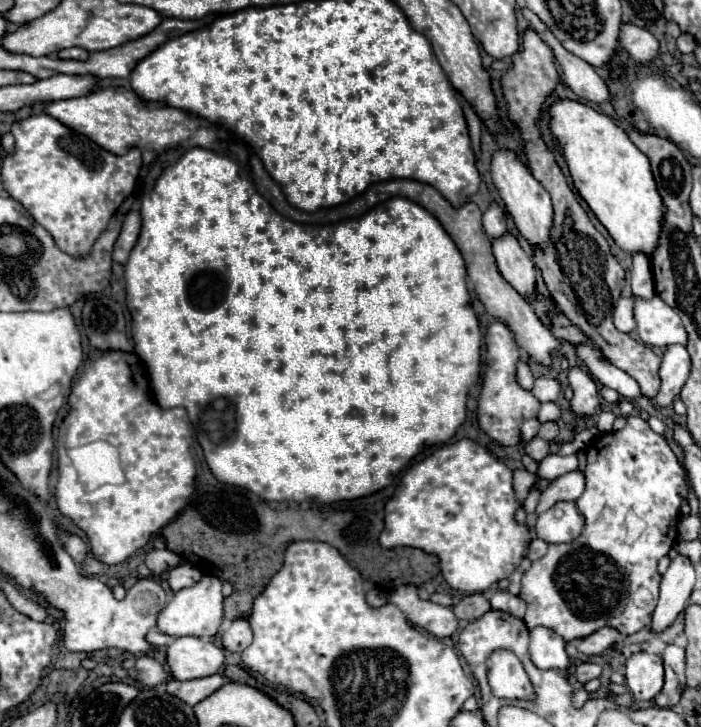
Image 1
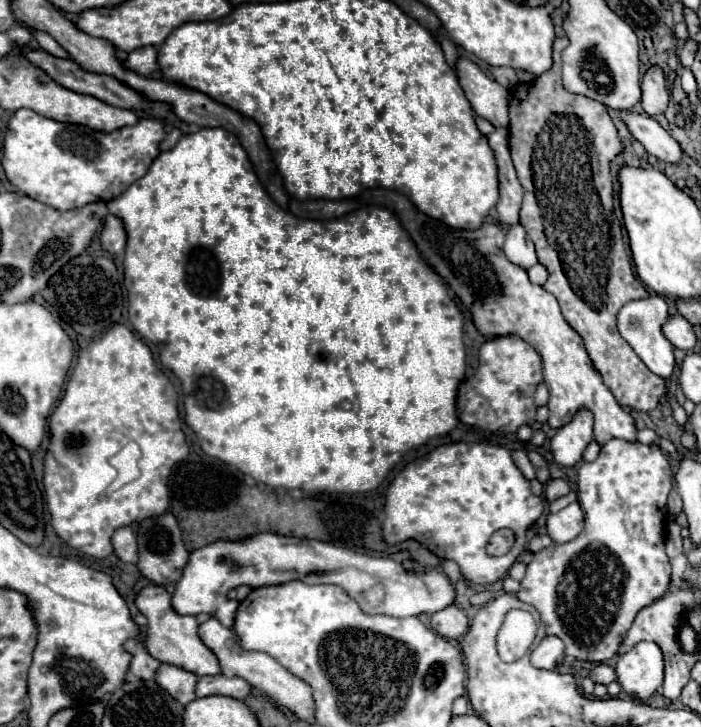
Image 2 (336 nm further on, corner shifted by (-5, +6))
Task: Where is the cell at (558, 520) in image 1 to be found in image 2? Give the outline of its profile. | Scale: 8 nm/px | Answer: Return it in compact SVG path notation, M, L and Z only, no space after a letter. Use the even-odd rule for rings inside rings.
M571 502L563 510L549 514L547 518L547 534L553 542L569 542L577 538L577 534L583 530L583 510L577 502Z

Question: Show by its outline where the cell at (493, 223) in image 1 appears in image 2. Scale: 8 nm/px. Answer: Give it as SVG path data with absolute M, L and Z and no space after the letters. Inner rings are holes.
M515 224L509 228L507 238L505 238L505 248L503 248L507 260L511 260L513 264L529 270L531 266L537 264L537 256L535 256L535 246L533 242L527 238L525 228L521 224Z

